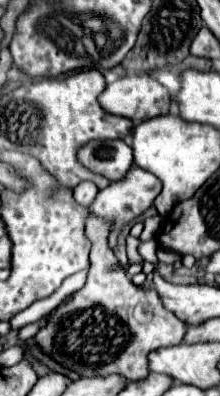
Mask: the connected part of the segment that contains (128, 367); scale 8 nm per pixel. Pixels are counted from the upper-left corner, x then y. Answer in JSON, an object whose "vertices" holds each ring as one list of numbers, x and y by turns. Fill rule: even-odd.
{"vertices":[[95,216,87,218,85,234,91,240,91,268,89,268,87,282,85,282,85,286,81,290,77,290,69,300,61,302,47,316,47,324,35,334,35,342,57,364,61,364,65,368,71,368,73,372,77,372,81,376,119,374,125,380,143,380,149,374,147,354,157,350,157,348,163,348,163,346,179,344,183,340,187,324,181,322,175,314,171,314,171,312,167,312,163,308,161,298,153,288,135,286,129,280,129,276,125,274,125,270,119,264,117,256,107,246,107,232,109,232,109,224,105,220,95,218],[115,264,119,266,117,270,113,270]]}

